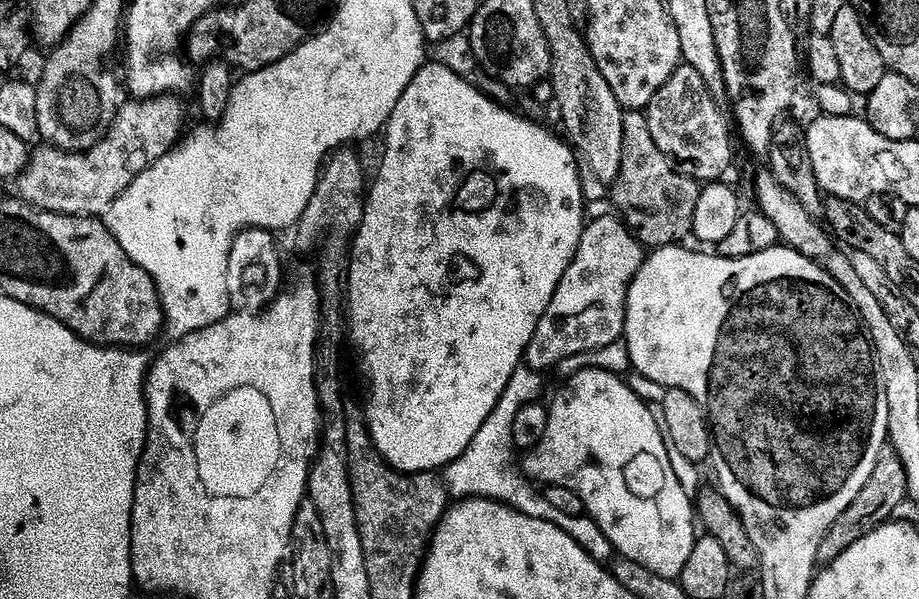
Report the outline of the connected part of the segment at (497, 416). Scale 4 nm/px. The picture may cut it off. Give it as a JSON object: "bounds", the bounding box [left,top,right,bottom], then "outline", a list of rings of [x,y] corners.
{"bounds":[451,366,546,517],"outline":[[[521,366],[512,375],[511,382],[498,408],[491,414],[482,430],[475,436],[474,442],[459,460],[468,460],[468,484],[472,484],[472,492],[451,492],[451,497],[461,499],[488,499],[496,500],[508,507],[524,511],[528,516],[541,517],[546,506],[546,500],[529,477],[526,477],[518,463],[518,456],[514,454],[518,436],[516,423],[517,416],[522,408],[528,404],[537,403],[542,397],[545,377],[532,368]]]}

